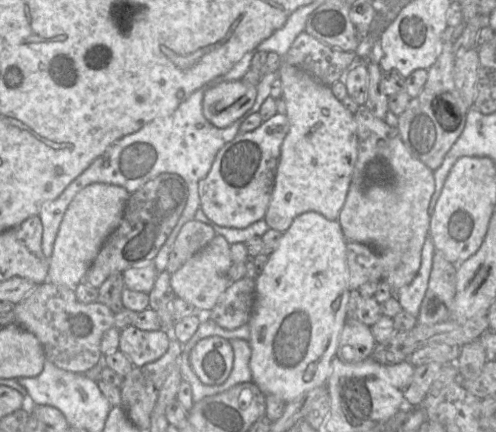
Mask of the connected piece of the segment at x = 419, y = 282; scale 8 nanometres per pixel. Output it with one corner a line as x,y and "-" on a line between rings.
428,237
422,248
421,264
418,273
411,283
402,287
396,293
396,298
402,309
415,318
418,317
420,305
428,287
434,252
434,244
432,239

